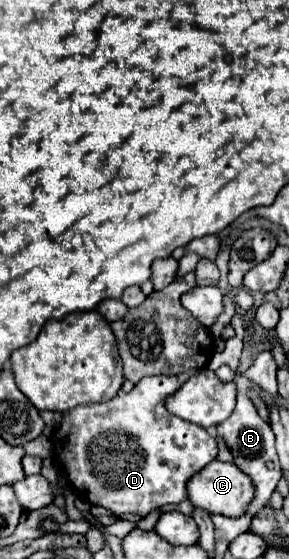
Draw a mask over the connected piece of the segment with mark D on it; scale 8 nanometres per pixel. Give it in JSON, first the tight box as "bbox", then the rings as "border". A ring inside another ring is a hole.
{"bbox":[54,372,218,516],"border":[[[184,372],[182,376],[142,378],[132,388],[132,392],[120,390],[110,402],[78,406],[64,414],[60,428],[54,432],[54,450],[58,462],[68,474],[70,484],[82,498],[86,498],[90,504],[112,510],[116,516],[126,512],[146,516],[164,504],[178,504],[182,500],[188,500],[188,480],[218,454],[216,438],[212,438],[206,428],[170,414],[164,406],[164,400],[172,396],[176,388],[180,388],[190,378],[190,374],[192,372]]]}

